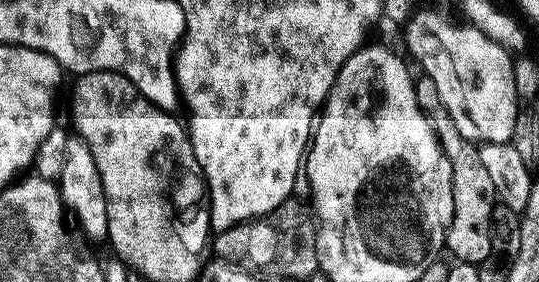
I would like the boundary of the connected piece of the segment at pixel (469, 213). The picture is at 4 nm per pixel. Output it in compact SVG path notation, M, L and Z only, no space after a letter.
M426 76L415 79L416 99L418 108L428 117L432 131L440 146L446 152L452 169L452 195L454 196L454 212L452 223L446 231L446 250L452 253L453 259L473 264L483 264L493 257L492 253L492 210L498 204L494 184L486 168L482 165L477 143L467 142L462 131L456 127L453 115L444 107L443 100L438 96L438 88L434 80Z

